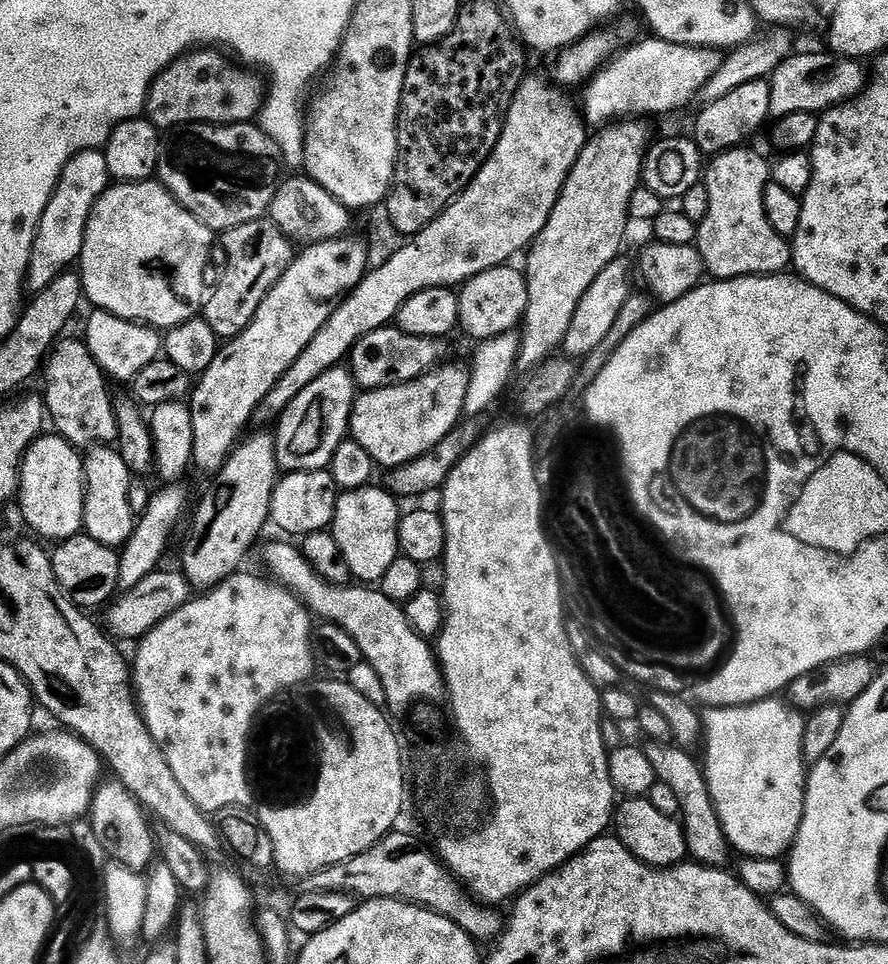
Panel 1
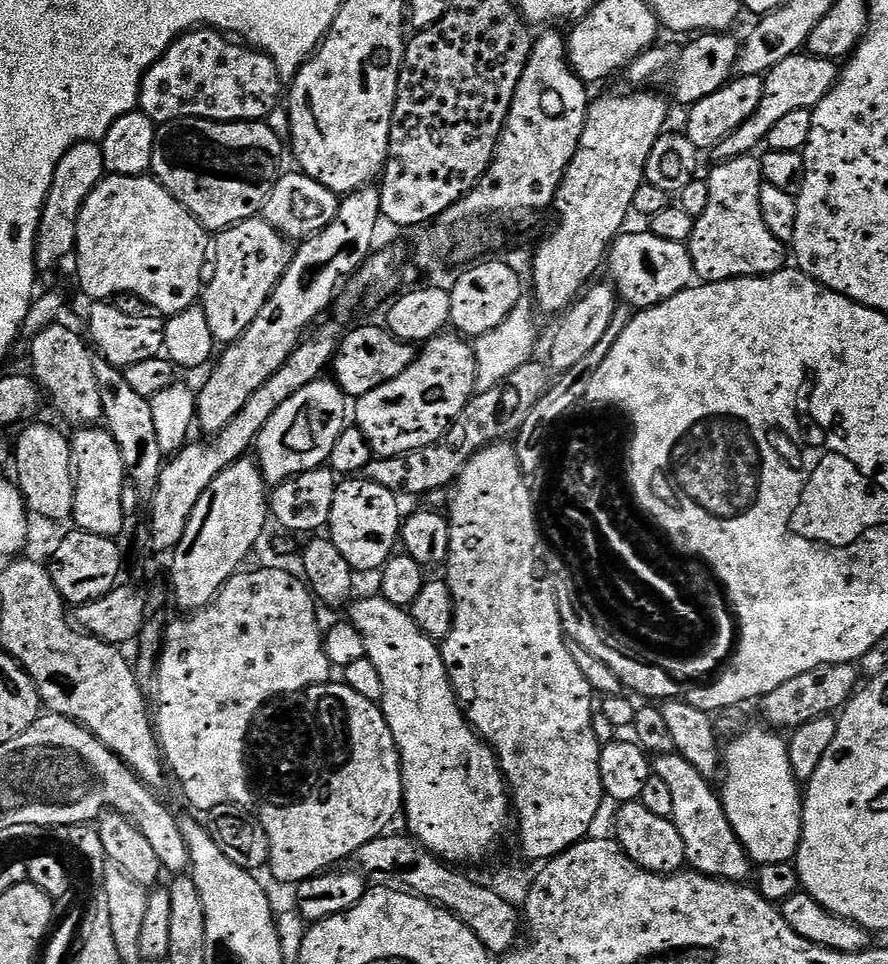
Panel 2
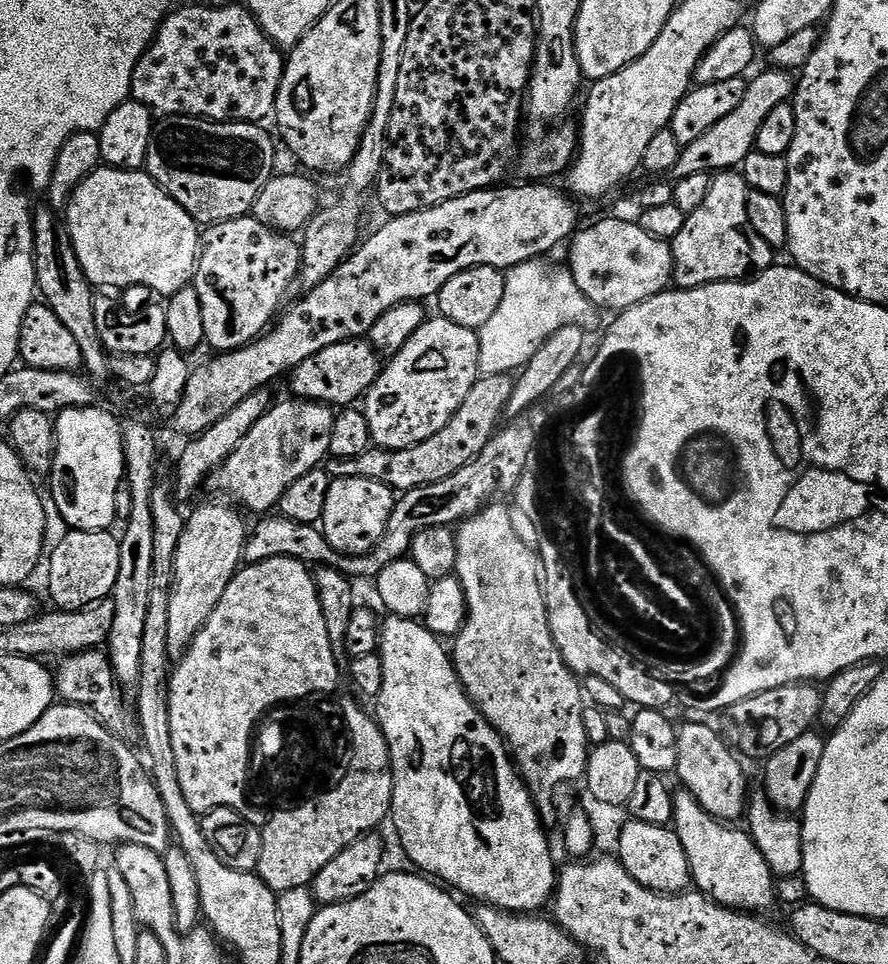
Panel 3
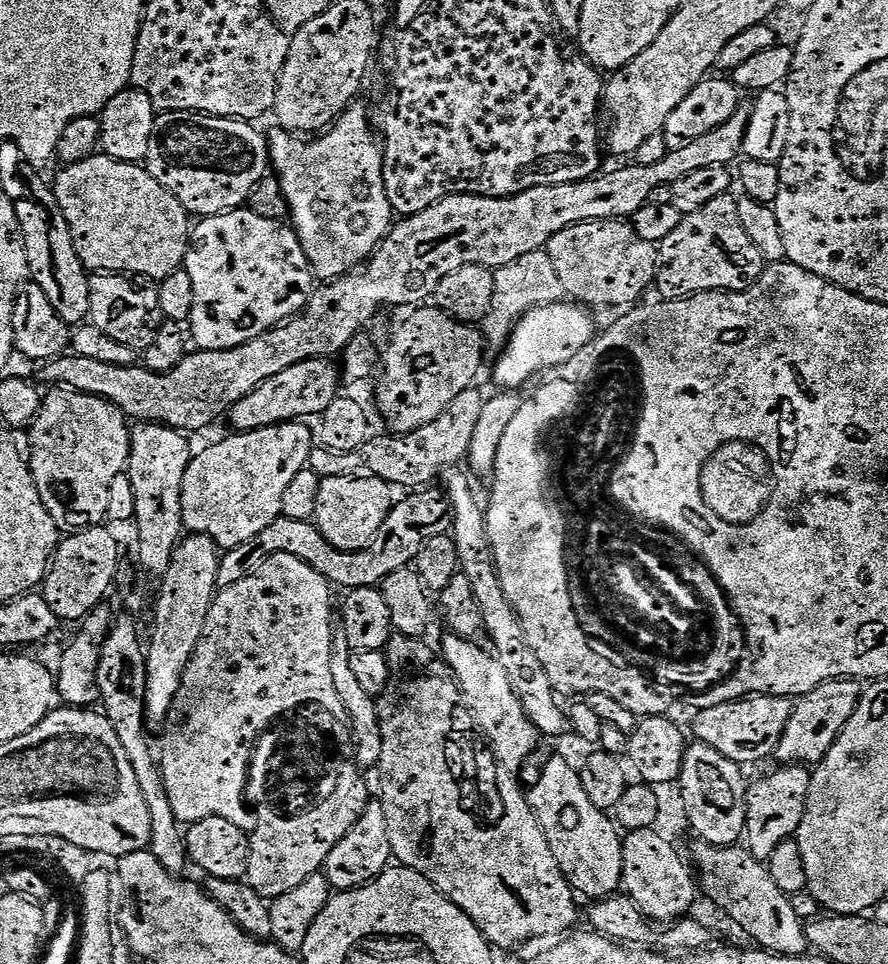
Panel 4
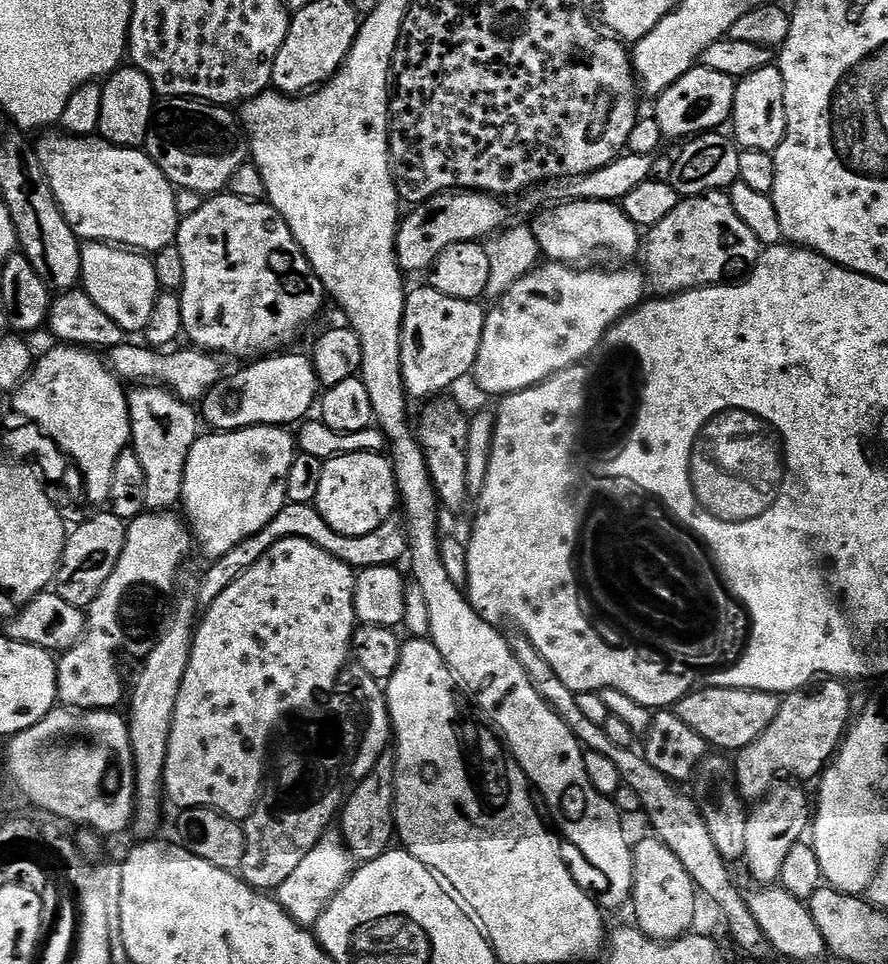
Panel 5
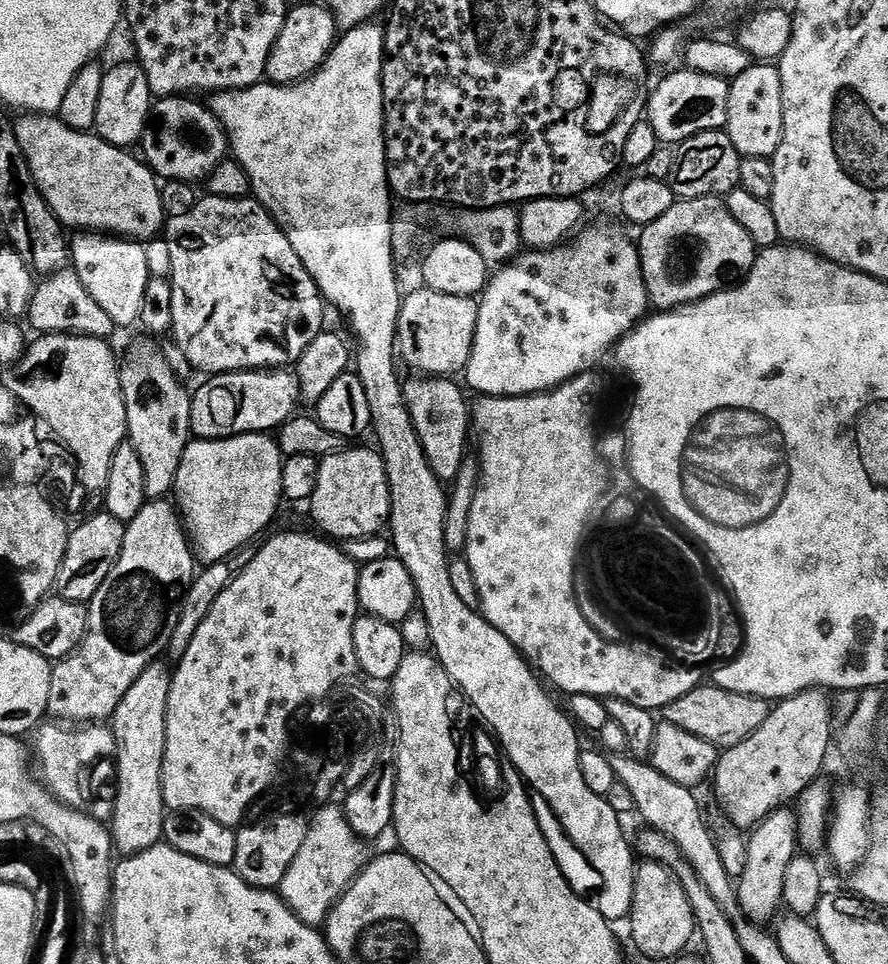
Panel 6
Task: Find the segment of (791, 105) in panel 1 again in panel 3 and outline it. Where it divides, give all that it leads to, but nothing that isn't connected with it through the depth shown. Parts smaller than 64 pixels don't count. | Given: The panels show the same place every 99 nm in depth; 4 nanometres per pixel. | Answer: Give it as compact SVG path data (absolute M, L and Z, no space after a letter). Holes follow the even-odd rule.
M772 66L769 72L760 72L748 80L748 89L742 103L722 118L722 122L712 126L702 138L683 145L680 157L674 169L679 178L689 178L694 174L715 174L736 170L747 161L749 154L755 149L758 130L774 109L789 103L794 96L794 76L791 71L779 66Z

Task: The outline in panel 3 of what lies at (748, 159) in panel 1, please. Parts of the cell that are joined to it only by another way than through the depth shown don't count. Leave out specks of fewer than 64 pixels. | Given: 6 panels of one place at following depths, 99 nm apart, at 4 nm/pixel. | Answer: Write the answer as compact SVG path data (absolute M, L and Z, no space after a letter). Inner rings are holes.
M743 171L715 173L706 200L698 210L686 216L681 232L670 241L677 289L740 282L753 275L756 260L760 266L771 261L768 259L774 256L773 249L767 247L764 239L748 224L749 191L748 178Z

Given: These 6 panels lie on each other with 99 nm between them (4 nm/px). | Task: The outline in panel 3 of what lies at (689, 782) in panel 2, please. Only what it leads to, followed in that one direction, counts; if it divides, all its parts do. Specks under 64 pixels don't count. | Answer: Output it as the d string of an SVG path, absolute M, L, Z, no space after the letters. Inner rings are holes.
M689 790L677 791L675 797L672 815L674 831L682 842L682 850L686 850L692 884L723 908L756 914L761 911L759 908L770 907L772 900L774 904L777 899L777 881L751 835L743 827L733 826L711 816Z

